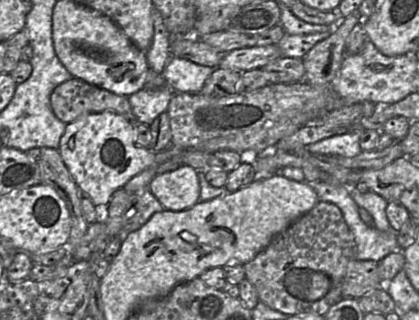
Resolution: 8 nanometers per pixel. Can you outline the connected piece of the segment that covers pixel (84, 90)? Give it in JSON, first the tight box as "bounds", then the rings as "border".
{"bounds":[50,78,135,124],"border":[[[70,78],[54,88],[50,95],[54,115],[65,124],[83,114],[112,111],[135,124],[128,97]]]}

